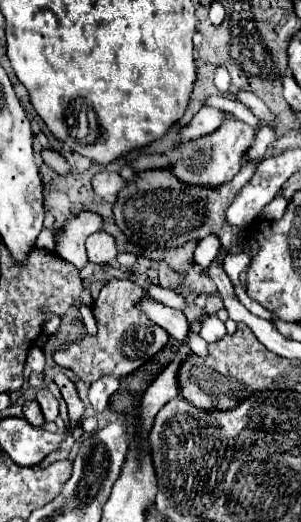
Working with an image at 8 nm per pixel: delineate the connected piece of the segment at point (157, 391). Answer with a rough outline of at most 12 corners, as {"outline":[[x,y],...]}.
{"outline":[[187,341],[173,363],[145,391],[137,411],[151,429],[159,409],[177,395],[175,373],[189,355]]}

